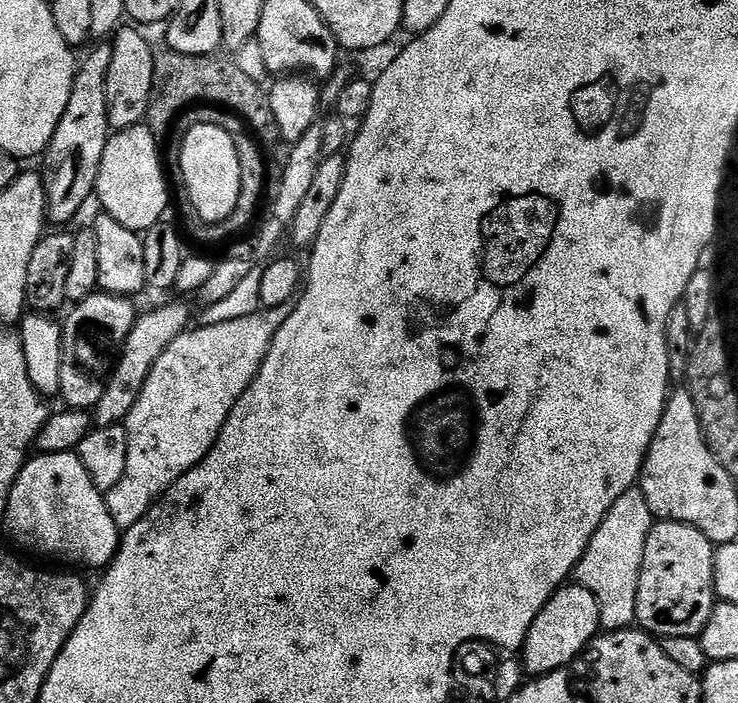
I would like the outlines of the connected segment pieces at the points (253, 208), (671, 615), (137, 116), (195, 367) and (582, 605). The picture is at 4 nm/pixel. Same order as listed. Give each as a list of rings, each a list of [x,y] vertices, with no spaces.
[[[192,106],[187,109],[187,116],[189,125],[217,124],[219,128],[226,130],[226,134],[230,134],[230,138],[234,138],[234,146],[238,150],[238,166],[242,182],[242,190],[238,194],[238,206],[234,206],[234,214],[230,214],[230,218],[226,218],[221,224],[204,224],[202,228],[212,240],[229,239],[228,241],[231,241],[233,238],[247,233],[257,219],[256,211],[259,210],[260,199],[264,196],[264,179],[268,176],[268,168],[264,165],[264,156],[260,153],[262,151],[261,145],[255,135],[246,127],[241,117],[219,106]]]
[[[677,520],[653,523],[646,538],[646,554],[642,558],[636,624],[657,638],[699,638],[718,603],[714,582],[715,557],[716,548],[712,541],[693,524]]]
[[[124,26],[111,37],[112,57],[110,70],[106,74],[106,106],[108,107],[108,127],[112,130],[132,128],[145,123],[148,103],[152,97],[154,82],[154,62],[156,56],[136,26]]]
[[[293,305],[257,309],[245,316],[232,316],[217,324],[186,330],[154,362],[126,419],[128,474],[114,486],[108,500],[110,518],[114,518],[120,529],[134,527],[169,486],[206,458],[226,418],[230,418],[236,400],[254,382],[274,334],[290,318]]]
[[[569,582],[556,591],[542,606],[538,618],[534,618],[534,626],[523,633],[524,668],[533,677],[542,676],[546,672],[558,672],[567,669],[572,659],[579,657],[589,642],[601,631],[598,614],[598,598],[590,594],[581,584]]]

